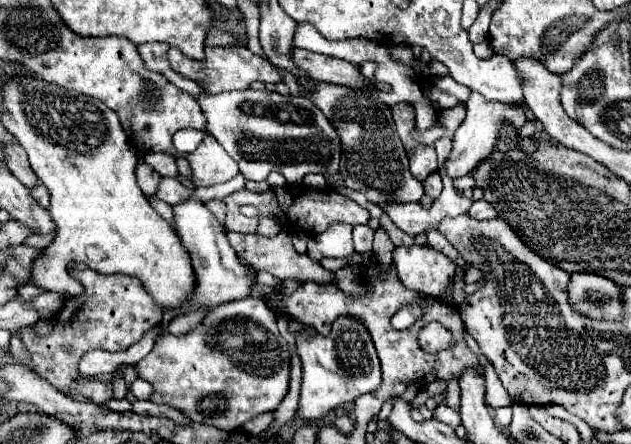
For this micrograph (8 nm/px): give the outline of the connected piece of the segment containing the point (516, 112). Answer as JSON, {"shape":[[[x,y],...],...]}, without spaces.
{"shape":[[[472,93],[470,101],[466,103],[466,119],[460,123],[460,127],[454,133],[454,145],[452,153],[446,161],[446,171],[450,177],[462,177],[468,175],[482,159],[486,159],[498,141],[498,133],[502,125],[514,127],[514,131],[520,131],[522,125],[526,123],[524,115],[524,105],[510,105],[510,103],[500,103],[500,101],[486,101],[480,93]]]}

